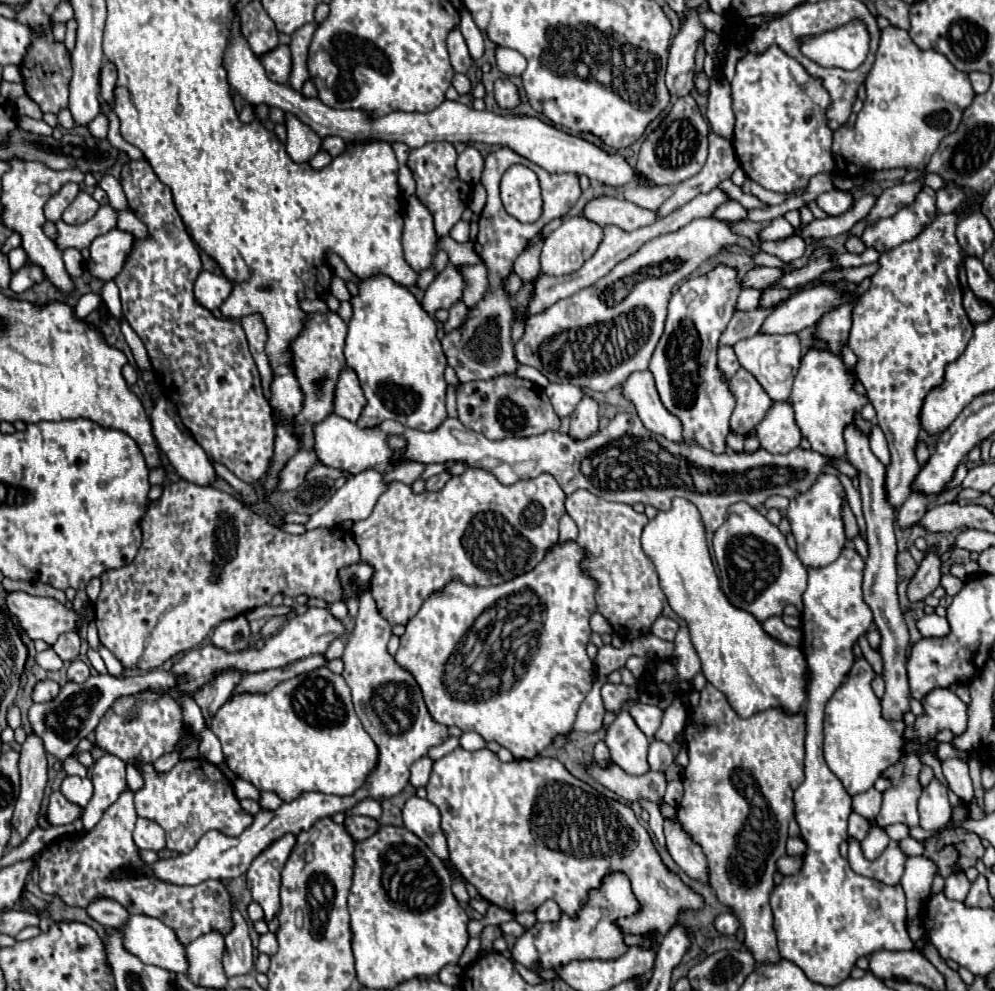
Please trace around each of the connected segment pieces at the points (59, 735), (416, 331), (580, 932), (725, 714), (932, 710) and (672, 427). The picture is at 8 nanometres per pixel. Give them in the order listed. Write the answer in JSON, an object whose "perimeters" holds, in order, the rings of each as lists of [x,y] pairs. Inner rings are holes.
{"perimeters":[[[[153,669],[147,675],[123,677],[123,679],[117,679],[111,675],[93,675],[81,685],[69,681],[65,687],[61,687],[61,693],[57,699],[53,699],[49,703],[35,703],[29,709],[29,721],[31,721],[33,731],[37,731],[37,735],[41,735],[47,753],[51,753],[63,761],[69,755],[73,755],[77,743],[83,737],[89,737],[93,733],[93,729],[97,727],[101,717],[107,713],[107,709],[115,703],[115,699],[119,699],[123,695],[135,695],[147,687],[155,687],[155,689],[163,687],[165,689],[179,681],[183,681],[179,675],[175,675],[173,671],[165,671],[165,669]]],[[[375,273],[369,279],[361,279],[357,285],[359,293],[349,299],[353,305],[353,317],[349,321],[349,333],[345,339],[347,367],[351,367],[357,373],[367,397],[367,407],[357,425],[371,427],[385,419],[395,419],[399,423],[405,423],[407,427],[433,431],[433,427],[439,427],[441,419],[445,419],[447,415],[443,379],[447,359],[441,341],[437,339],[435,319],[429,317],[429,313],[421,307],[421,303],[407,287],[395,283],[391,277],[383,273]]],[[[611,871],[603,877],[601,887],[591,889],[583,907],[575,917],[561,913],[555,923],[535,923],[527,929],[511,949],[513,961],[529,969],[555,969],[557,965],[569,963],[571,959],[617,959],[627,951],[623,941],[623,931],[617,925],[617,919],[631,917],[641,909],[641,903],[633,895],[629,877],[621,871]]],[[[711,683],[701,691],[699,705],[691,711],[691,717],[701,721],[703,729],[685,727],[683,737],[689,749],[689,765],[682,773],[683,799],[677,805],[677,817],[685,831],[697,839],[707,855],[711,877],[709,885],[717,893],[717,899],[731,907],[743,923],[745,943],[757,963],[779,963],[781,955],[773,931],[773,913],[769,907],[769,895],[773,891],[775,861],[785,855],[787,827],[793,819],[793,791],[804,780],[805,713],[787,713],[783,707],[773,707],[761,713],[741,719],[729,705],[727,697]]],[[[951,689],[931,691],[921,703],[925,715],[917,717],[915,729],[905,729],[905,739],[917,735],[923,745],[927,745],[927,739],[931,739],[939,729],[949,729],[955,736],[967,731],[967,705]]],[[[649,371],[631,373],[627,381],[621,385],[621,391],[623,391],[623,397],[635,405],[639,419],[649,431],[663,435],[669,441],[683,439],[681,421],[669,415],[669,411],[665,411],[663,403],[659,401],[659,395]]]]}

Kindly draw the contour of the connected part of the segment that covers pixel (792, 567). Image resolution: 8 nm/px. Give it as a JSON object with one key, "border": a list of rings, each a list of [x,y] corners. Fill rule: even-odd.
{"border":[[[747,503],[729,507],[725,523],[713,535],[713,551],[719,567],[721,591],[733,607],[751,613],[759,623],[783,615],[789,603],[801,607],[801,595],[807,587],[805,565],[789,549],[785,535]]]}

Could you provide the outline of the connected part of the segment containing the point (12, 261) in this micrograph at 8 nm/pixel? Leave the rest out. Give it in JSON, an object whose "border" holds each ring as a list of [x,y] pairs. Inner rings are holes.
{"border":[[[17,247],[17,249],[13,249],[13,251],[9,251],[9,267],[11,267],[11,273],[17,273],[25,263],[27,263],[27,255],[25,255],[25,251],[21,249],[21,247]]]}

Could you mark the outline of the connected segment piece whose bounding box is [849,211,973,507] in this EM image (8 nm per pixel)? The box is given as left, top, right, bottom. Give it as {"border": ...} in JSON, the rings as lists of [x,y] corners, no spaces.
{"border":[[[939,213],[933,223],[929,223],[915,239],[901,243],[899,247],[881,253],[879,269],[871,277],[871,287],[865,295],[861,295],[853,307],[853,327],[849,333],[849,347],[857,355],[855,373],[867,391],[869,403],[877,411],[877,425],[883,429],[891,463],[887,467],[887,491],[893,507],[901,507],[909,493],[913,491],[915,477],[919,473],[915,459],[915,443],[919,435],[919,411],[921,403],[931,387],[941,383],[941,375],[947,363],[957,361],[965,349],[969,339],[973,337],[973,323],[969,321],[963,303],[961,303],[961,285],[959,285],[959,265],[963,261],[963,251],[957,243],[955,229],[961,221],[961,213]]]}

